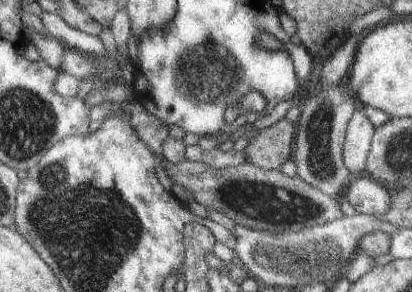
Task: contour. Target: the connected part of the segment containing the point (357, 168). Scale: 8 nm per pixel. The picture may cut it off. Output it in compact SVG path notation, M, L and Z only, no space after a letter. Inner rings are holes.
M361 109L355 110L355 113L349 120L342 150L344 164L353 175L365 175L364 167L368 160L368 153L370 152L370 145L375 128Z

